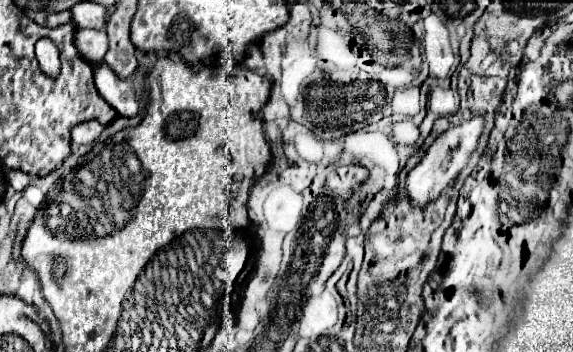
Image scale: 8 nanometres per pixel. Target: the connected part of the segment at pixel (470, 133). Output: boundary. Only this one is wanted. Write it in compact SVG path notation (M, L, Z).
M474 116L470 122L464 122L460 126L452 126L450 130L446 130L444 134L440 134L434 140L434 144L426 150L424 158L406 176L406 194L408 194L412 208L426 208L460 174L460 170L468 164L470 152L478 144L478 136L482 134L482 128L484 128L482 118Z

